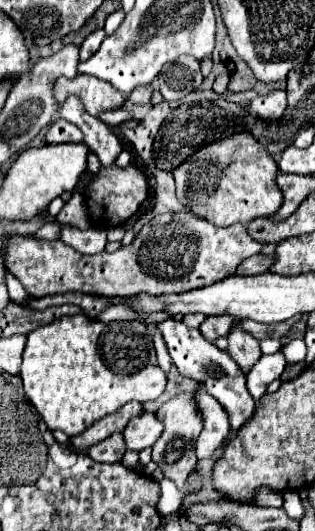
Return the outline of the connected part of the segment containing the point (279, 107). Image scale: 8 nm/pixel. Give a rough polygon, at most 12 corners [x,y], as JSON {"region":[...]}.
{"region":[[284,89],[252,99],[248,109],[260,119],[280,119],[288,101]]}

